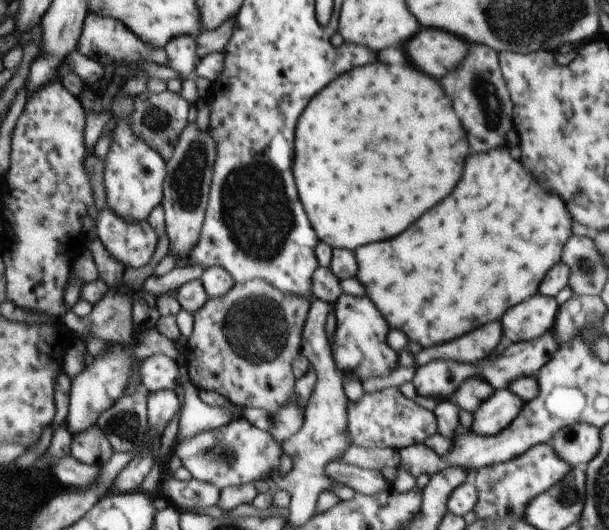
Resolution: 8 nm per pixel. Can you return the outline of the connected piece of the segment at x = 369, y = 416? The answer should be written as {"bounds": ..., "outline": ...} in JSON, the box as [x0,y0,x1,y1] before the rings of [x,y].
{"bounds":[346,388,436,450],"outline":[[[386,388],[380,392],[364,393],[358,402],[348,402],[348,426],[346,436],[354,446],[362,448],[392,448],[402,450],[424,442],[436,434],[436,417],[433,411],[418,406],[404,396],[398,388]]]}

